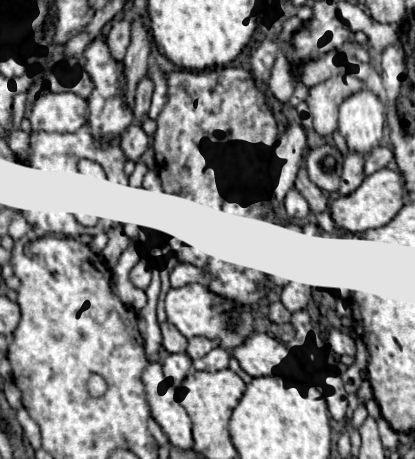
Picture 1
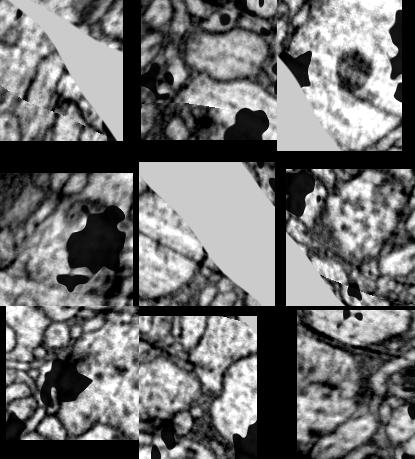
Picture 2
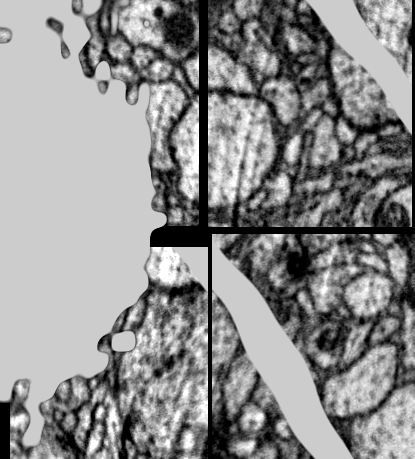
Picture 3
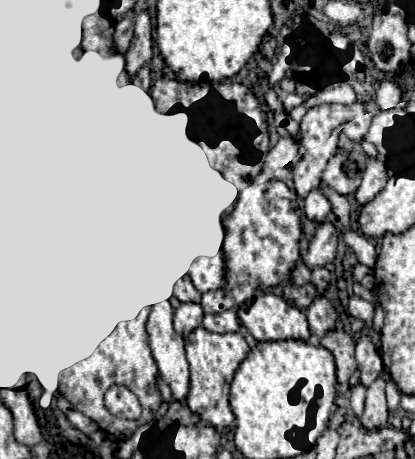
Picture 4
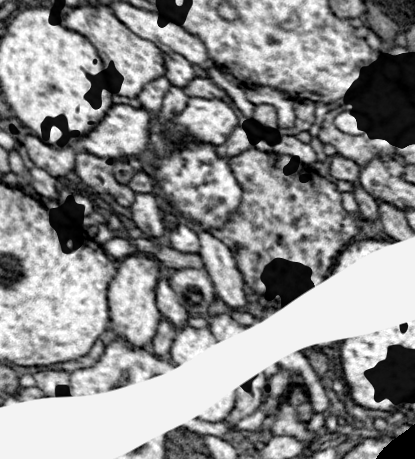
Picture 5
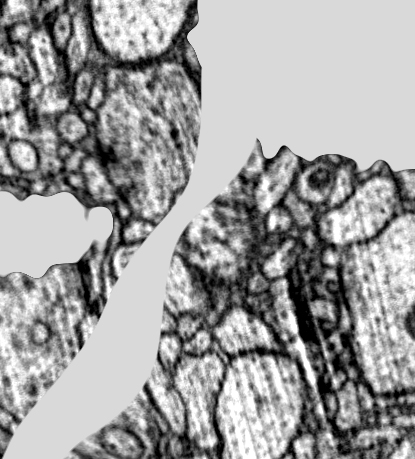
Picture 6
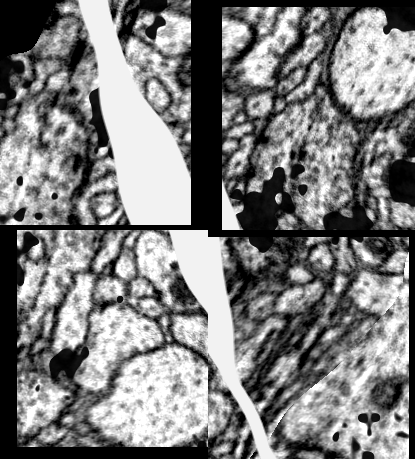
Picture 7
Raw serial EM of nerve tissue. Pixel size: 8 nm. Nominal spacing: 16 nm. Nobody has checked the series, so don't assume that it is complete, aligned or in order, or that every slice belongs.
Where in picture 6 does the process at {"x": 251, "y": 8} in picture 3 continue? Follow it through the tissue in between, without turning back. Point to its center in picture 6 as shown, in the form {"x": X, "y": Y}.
{"x": 285, "y": 259}

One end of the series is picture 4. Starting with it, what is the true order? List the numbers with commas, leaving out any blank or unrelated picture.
4, 2, 5, 6, 1, 7, 3

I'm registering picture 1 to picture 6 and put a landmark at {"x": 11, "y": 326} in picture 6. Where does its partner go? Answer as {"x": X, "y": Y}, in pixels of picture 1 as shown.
{"x": 66, "y": 381}

